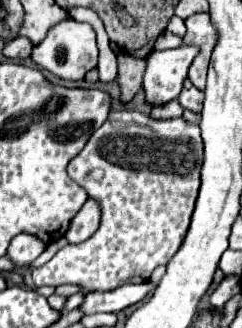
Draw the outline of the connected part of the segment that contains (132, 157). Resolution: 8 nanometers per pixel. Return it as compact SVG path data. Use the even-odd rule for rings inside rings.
M115 110L107 122L93 132L85 148L69 162L69 176L87 190L89 196L101 202L101 226L81 246L61 248L47 264L31 268L35 286L59 286L77 284L81 294L107 292L121 284L147 282L151 272L167 264L183 244L191 214L195 208L197 192L201 186L203 166L203 138L197 124L189 124L183 118L153 120L135 110Z

